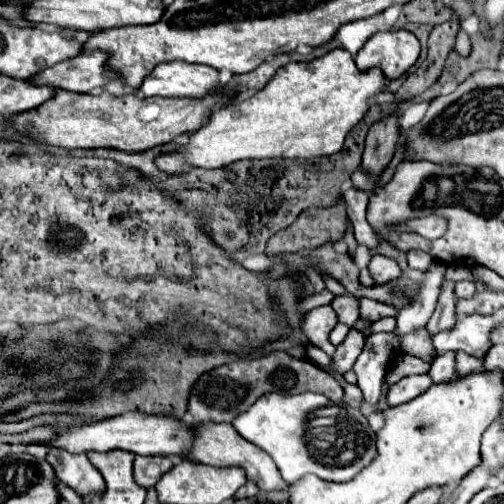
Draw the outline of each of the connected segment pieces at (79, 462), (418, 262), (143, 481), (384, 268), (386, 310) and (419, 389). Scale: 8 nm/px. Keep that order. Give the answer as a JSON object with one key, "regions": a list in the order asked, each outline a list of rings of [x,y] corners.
{"regions":[[[[51,446],[47,452],[47,460],[53,464],[57,478],[63,484],[77,490],[79,494],[83,494],[85,500],[89,498],[91,492],[103,492],[103,486],[105,486],[103,476],[85,458],[85,454],[71,454],[63,448]]],[[[419,250],[407,252],[407,260],[409,260],[409,268],[421,270],[421,272],[427,272],[433,266],[433,258],[425,252],[419,252]]],[[[135,456],[133,470],[135,480],[139,486],[149,488],[155,486],[155,482],[173,466],[173,460],[169,456]]],[[[375,254],[371,258],[371,262],[369,262],[367,268],[369,268],[369,274],[375,280],[375,284],[391,282],[391,280],[399,278],[399,274],[401,274],[401,270],[399,270],[399,266],[397,266],[395,260],[385,258],[385,256],[379,256],[379,254]]],[[[359,298],[359,316],[363,320],[379,320],[379,318],[385,318],[385,316],[395,316],[397,310],[393,306],[387,306],[387,304],[379,304],[375,300],[369,300],[369,298]]],[[[429,374],[407,376],[407,378],[399,380],[395,386],[391,386],[391,390],[387,392],[387,404],[395,406],[395,404],[409,402],[417,394],[423,394],[431,384],[433,384],[433,380],[431,380]]]]}

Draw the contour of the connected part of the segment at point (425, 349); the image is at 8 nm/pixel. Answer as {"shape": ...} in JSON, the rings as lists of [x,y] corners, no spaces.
{"shape":[[[419,330],[417,334],[407,334],[407,338],[403,338],[403,352],[409,352],[409,354],[421,358],[427,364],[431,364],[435,360],[433,346],[427,338],[427,330]]]}

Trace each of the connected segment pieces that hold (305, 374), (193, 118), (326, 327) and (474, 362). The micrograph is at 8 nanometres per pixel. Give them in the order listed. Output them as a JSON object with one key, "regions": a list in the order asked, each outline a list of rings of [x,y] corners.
{"regions":[[[[273,350],[271,354],[259,358],[233,360],[223,366],[215,366],[213,370],[201,374],[193,384],[187,400],[187,412],[195,418],[195,422],[233,422],[237,414],[251,408],[251,404],[265,392],[277,394],[303,394],[303,392],[319,392],[331,398],[331,402],[339,404],[343,398],[341,386],[331,378],[329,372],[321,370],[317,364],[305,358],[293,358],[283,350]]],[[[55,90],[55,96],[43,102],[35,110],[27,110],[19,116],[11,116],[9,124],[25,134],[35,138],[45,146],[55,146],[63,150],[95,150],[95,148],[117,148],[129,154],[145,152],[149,148],[167,144],[181,134],[195,132],[201,128],[201,120],[211,114],[215,104],[227,104],[217,94],[211,98],[189,100],[189,98],[142,98],[129,96],[111,96],[103,92],[101,96],[77,94],[67,90]]],[[[321,306],[317,310],[311,310],[305,314],[303,322],[301,322],[301,332],[319,348],[323,348],[323,352],[327,356],[335,354],[335,346],[329,342],[327,334],[329,330],[337,324],[335,312],[329,306]]],[[[457,352],[457,374],[469,374],[469,372],[477,372],[477,370],[483,370],[485,368],[485,362],[481,358],[475,358],[475,356],[469,356],[465,352]]]]}

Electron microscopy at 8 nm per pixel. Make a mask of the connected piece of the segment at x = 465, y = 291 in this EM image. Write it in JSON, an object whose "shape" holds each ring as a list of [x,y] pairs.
{"shape":[[[457,282],[457,286],[455,286],[455,294],[457,294],[457,298],[471,298],[471,296],[475,296],[475,282]]]}

